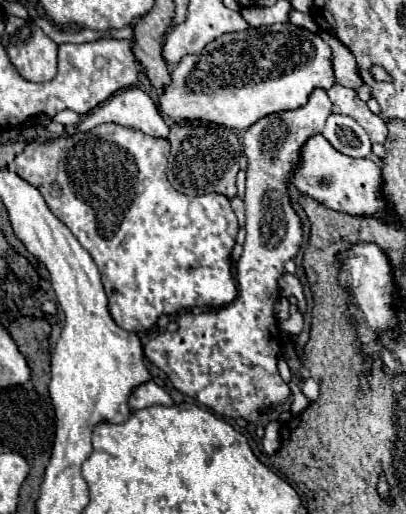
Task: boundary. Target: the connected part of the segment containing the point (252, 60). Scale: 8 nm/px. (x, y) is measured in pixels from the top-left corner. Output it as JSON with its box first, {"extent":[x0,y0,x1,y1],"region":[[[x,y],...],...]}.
{"extent":[159,22,335,130],"region":[[[291,22],[223,34],[217,40],[209,42],[199,54],[189,54],[181,58],[181,62],[171,70],[173,82],[165,88],[163,96],[159,98],[159,108],[177,124],[185,120],[201,120],[225,128],[247,130],[251,124],[255,124],[267,114],[297,110],[305,106],[309,94],[315,88],[329,90],[335,84],[331,56],[331,48],[321,40],[319,34],[309,32],[307,28],[297,28]]]}

